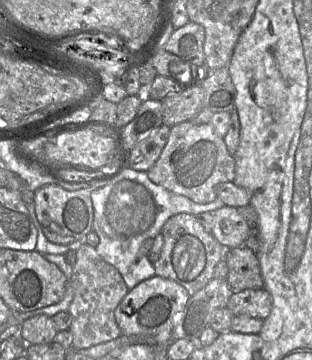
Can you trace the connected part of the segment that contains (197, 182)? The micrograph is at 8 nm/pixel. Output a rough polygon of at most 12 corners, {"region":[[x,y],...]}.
{"region":[[211,123],[170,128],[153,183],[206,204],[234,180]]}

